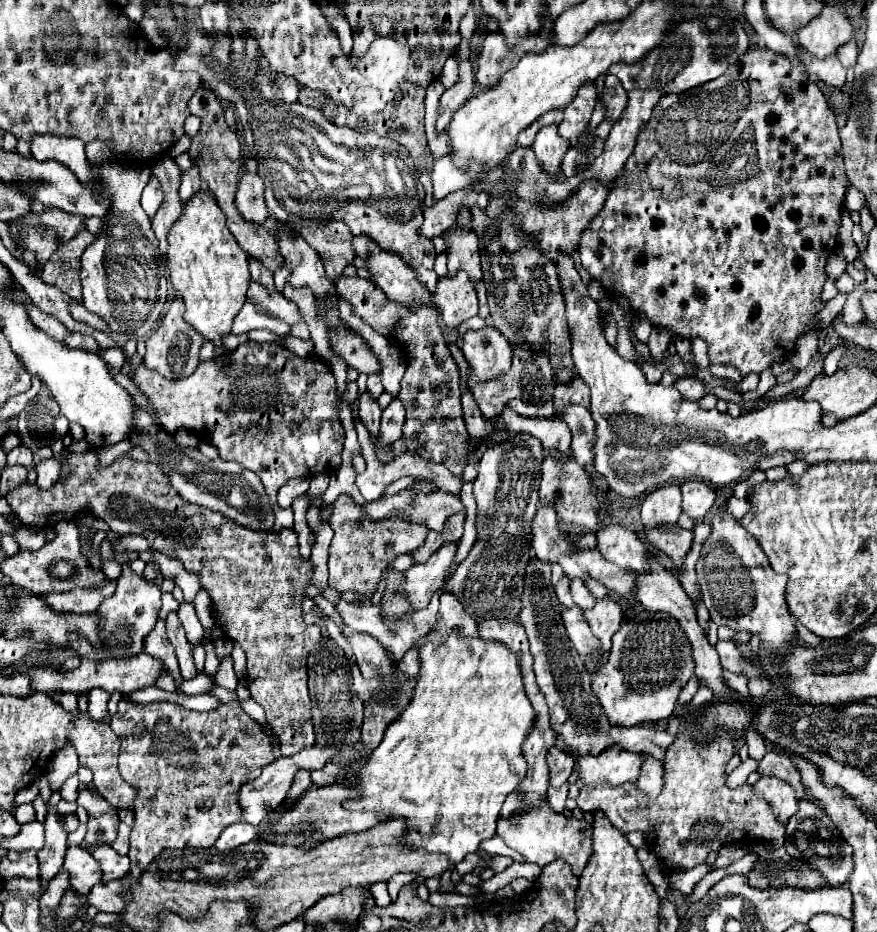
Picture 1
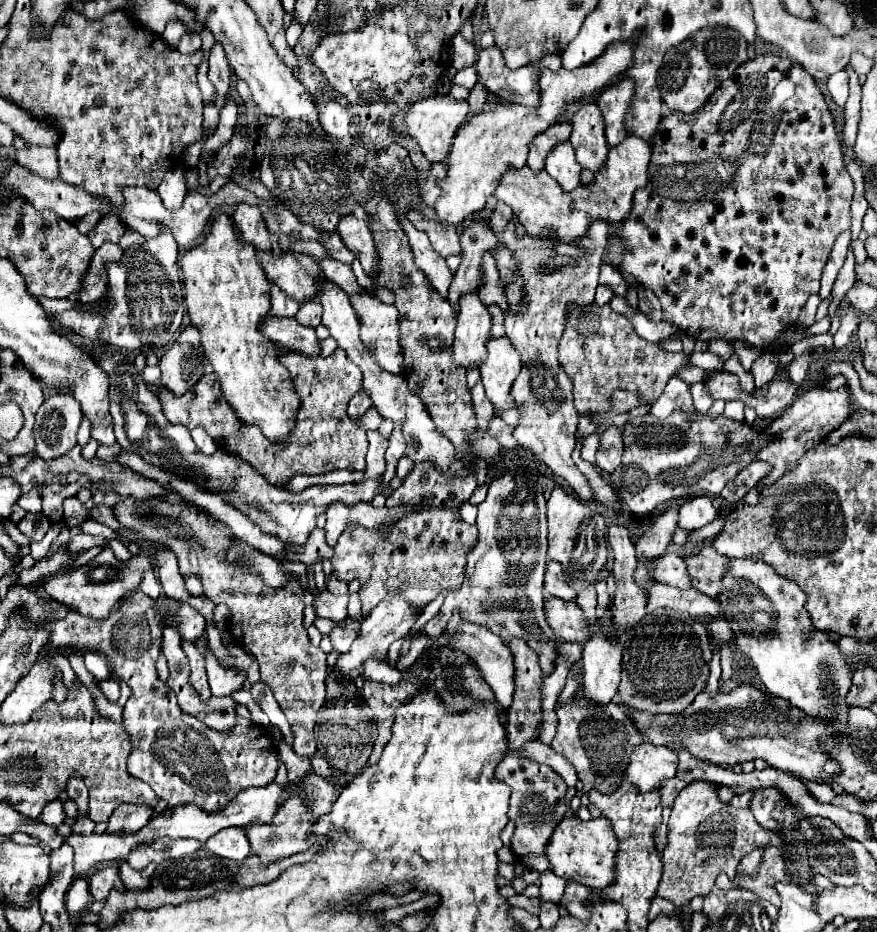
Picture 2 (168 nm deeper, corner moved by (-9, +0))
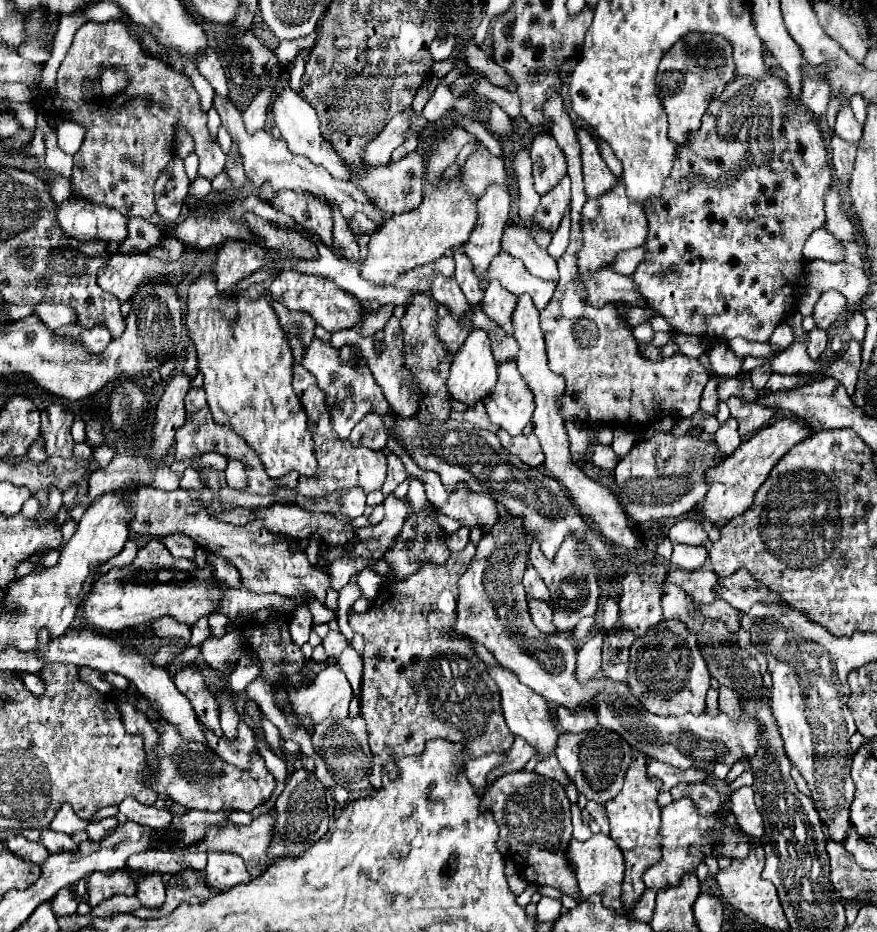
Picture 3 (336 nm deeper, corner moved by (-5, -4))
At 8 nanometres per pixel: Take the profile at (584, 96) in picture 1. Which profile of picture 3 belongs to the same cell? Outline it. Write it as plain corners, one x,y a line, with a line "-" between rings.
579,128
575,132
577,132
577,140
581,144
585,192
587,192
587,196
601,196
605,190
613,188
615,174
605,166
603,158
599,156
599,148
597,148
597,142
593,140
593,136
585,128

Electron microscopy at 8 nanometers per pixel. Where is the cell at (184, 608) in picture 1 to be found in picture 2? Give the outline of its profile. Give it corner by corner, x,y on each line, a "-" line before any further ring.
207,654
207,676
209,676
209,686
213,696
231,696
233,692
241,690
247,672
245,670
225,670
213,654

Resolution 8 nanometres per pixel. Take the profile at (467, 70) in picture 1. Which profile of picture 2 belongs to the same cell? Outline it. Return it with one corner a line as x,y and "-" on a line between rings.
451,96
423,98
411,104
409,108
395,110
391,116
391,130
399,136
415,138
429,162
443,162
449,156
459,126
467,120
467,114
469,114
469,104
465,100
453,100

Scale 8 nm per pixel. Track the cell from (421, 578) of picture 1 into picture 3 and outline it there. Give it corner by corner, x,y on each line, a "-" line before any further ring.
329,664
311,686
289,694
289,704
297,714
311,714
313,724
319,724
327,718
345,718
351,698
353,690
345,672
339,664

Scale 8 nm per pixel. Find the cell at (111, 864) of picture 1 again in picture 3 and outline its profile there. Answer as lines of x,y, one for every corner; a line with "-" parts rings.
153,872
153,874
141,874
137,880
137,892
135,896
149,908
157,908
161,906
161,902
165,900
165,884
163,884
163,876

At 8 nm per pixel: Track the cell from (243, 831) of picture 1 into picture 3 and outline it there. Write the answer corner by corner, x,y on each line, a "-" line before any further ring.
209,852
205,866
205,880
215,888
231,888
241,882
249,882
249,874
241,856
231,852

